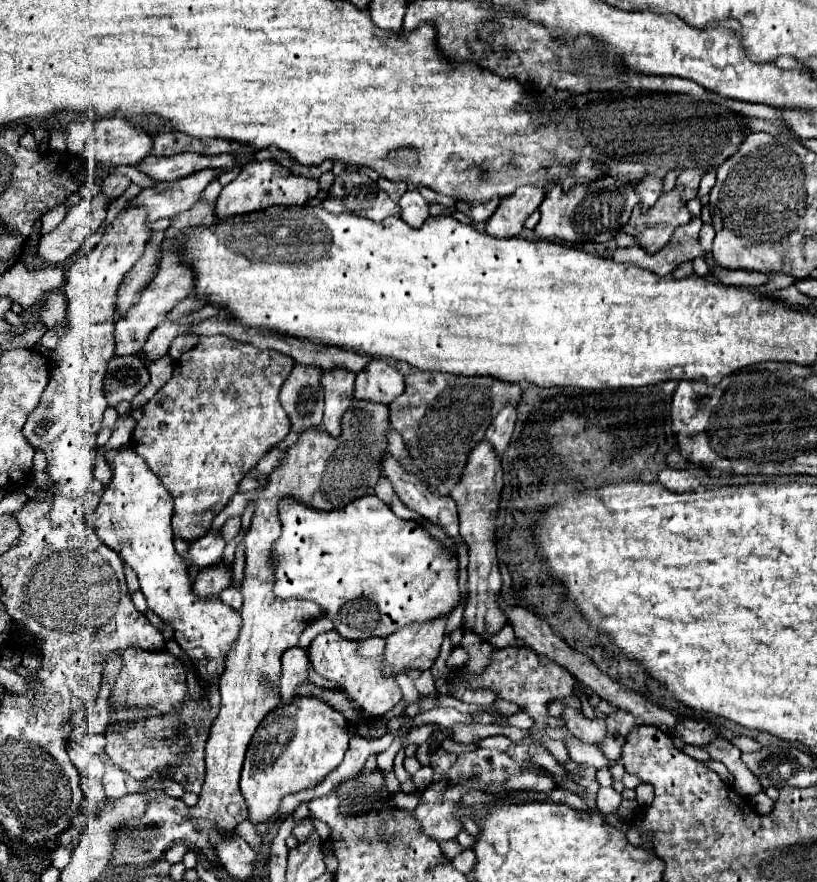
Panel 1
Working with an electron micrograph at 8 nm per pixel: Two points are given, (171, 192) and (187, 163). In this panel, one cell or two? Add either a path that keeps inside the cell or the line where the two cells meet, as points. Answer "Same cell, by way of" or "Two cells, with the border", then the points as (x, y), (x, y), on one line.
Two cells, with the border (157, 184), (160, 182), (174, 183), (206, 168), (219, 168), (222, 172)

